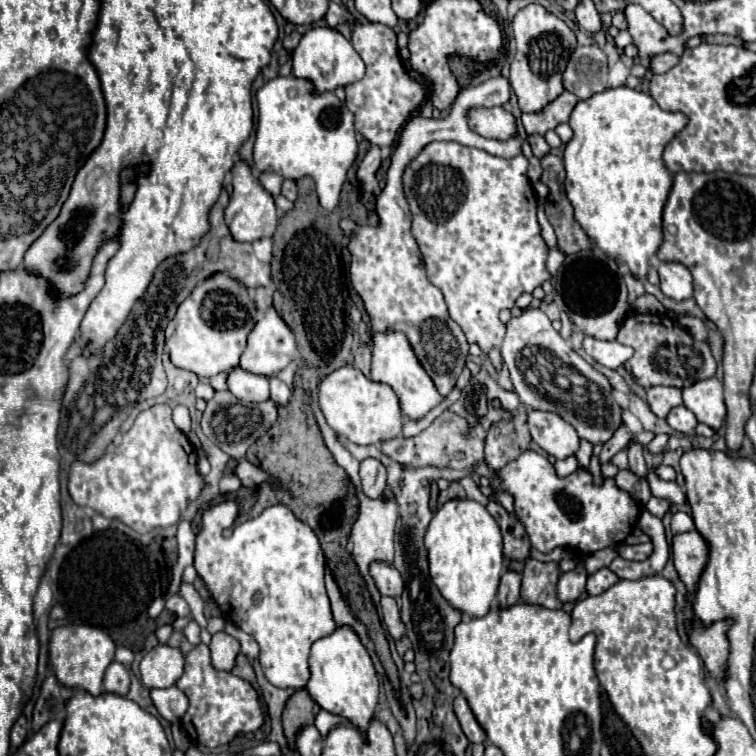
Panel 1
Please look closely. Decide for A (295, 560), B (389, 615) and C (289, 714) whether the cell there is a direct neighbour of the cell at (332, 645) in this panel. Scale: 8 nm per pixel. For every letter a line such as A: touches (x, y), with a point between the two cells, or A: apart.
A: touches (310, 651)
B: apart
C: touches (312, 698)

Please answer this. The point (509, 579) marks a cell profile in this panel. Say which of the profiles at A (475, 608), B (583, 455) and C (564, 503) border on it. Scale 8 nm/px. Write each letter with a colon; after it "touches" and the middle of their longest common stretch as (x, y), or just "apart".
A: touches (498, 584)
B: apart
C: apart

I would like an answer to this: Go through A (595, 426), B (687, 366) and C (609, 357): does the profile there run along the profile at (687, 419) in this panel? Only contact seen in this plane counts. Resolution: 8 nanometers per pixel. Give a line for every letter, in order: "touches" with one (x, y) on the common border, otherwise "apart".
A: apart
B: apart
C: apart

